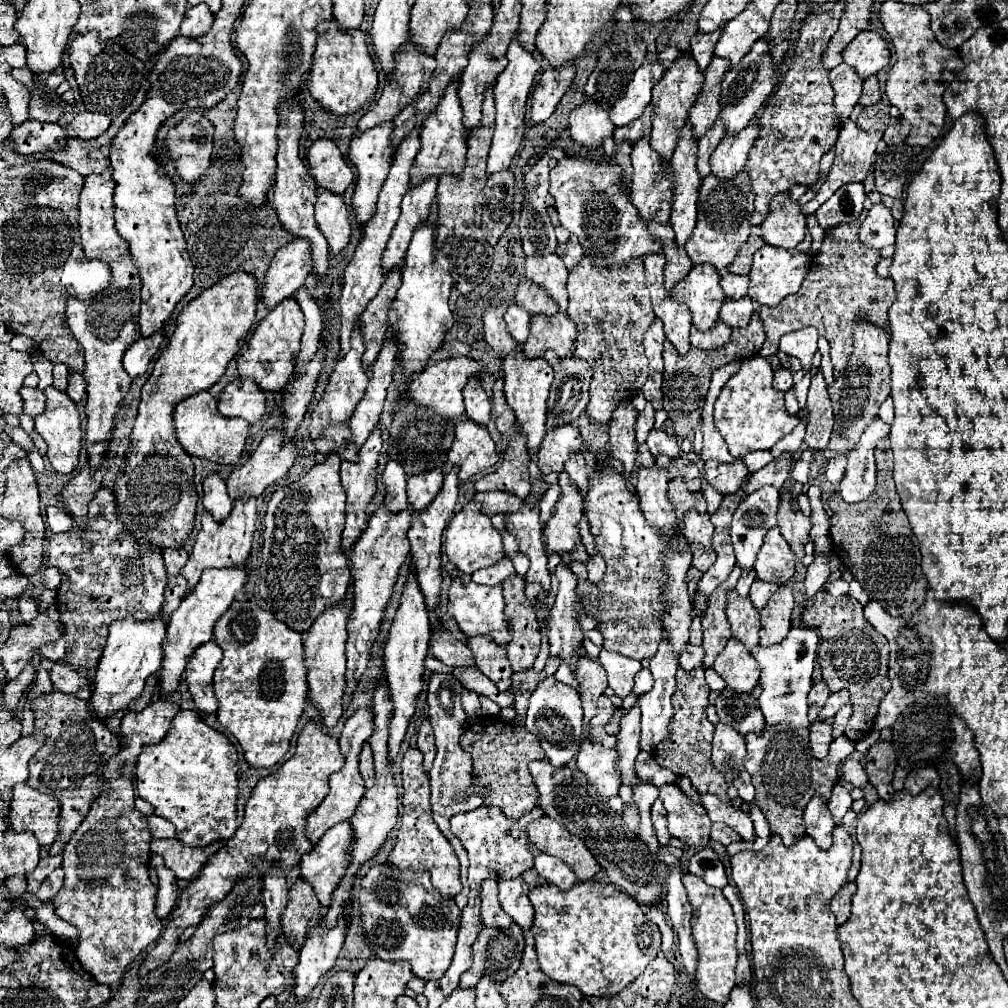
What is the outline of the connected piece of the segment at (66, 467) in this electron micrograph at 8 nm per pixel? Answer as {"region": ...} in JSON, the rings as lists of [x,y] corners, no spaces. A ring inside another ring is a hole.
{"region":[[[48,387],[44,389],[46,395],[46,411],[36,417],[36,431],[40,433],[40,437],[46,441],[48,445],[48,459],[52,463],[52,467],[62,473],[62,475],[70,475],[76,465],[78,465],[78,455],[80,455],[80,443],[83,440],[83,432],[81,427],[80,415],[78,415],[78,407],[76,403],[62,391]]]}

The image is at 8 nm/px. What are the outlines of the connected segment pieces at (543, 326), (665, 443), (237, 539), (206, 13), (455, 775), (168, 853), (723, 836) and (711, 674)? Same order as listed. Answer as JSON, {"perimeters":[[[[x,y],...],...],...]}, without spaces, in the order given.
{"perimeters":[[[[556,313],[554,317],[534,315],[530,321],[530,335],[522,345],[522,353],[526,357],[538,359],[544,357],[546,351],[554,351],[556,357],[570,357],[572,343],[576,339],[576,325],[568,319],[568,315]]],[[[652,429],[652,431],[650,431],[646,445],[648,445],[648,449],[650,449],[650,453],[652,453],[654,457],[666,455],[666,457],[670,457],[670,459],[676,459],[676,457],[682,455],[682,449],[680,449],[676,437],[674,437],[674,435],[668,435],[668,433],[664,433],[664,431],[658,431],[658,429]]],[[[252,497],[252,499],[236,499],[228,519],[224,519],[220,523],[216,523],[212,519],[212,515],[204,513],[202,515],[202,527],[200,527],[200,531],[196,535],[192,555],[190,555],[188,563],[182,567],[182,571],[180,571],[188,581],[188,589],[194,589],[194,585],[198,583],[198,579],[202,575],[202,569],[206,569],[206,567],[232,567],[232,565],[244,563],[248,559],[248,555],[250,555],[254,525],[256,525],[256,497]]],[[[200,3],[200,5],[190,7],[190,9],[186,11],[180,33],[182,33],[184,37],[198,39],[198,37],[206,35],[206,33],[212,29],[212,23],[214,23],[214,15],[210,13],[208,5]]],[[[432,673],[430,681],[428,681],[428,695],[426,695],[426,703],[428,703],[428,715],[430,715],[430,723],[434,727],[434,737],[436,737],[436,759],[434,765],[430,769],[430,789],[432,789],[432,813],[434,813],[434,821],[438,823],[440,831],[444,833],[444,837],[450,841],[450,845],[454,847],[458,859],[460,859],[460,882],[462,891],[454,898],[459,909],[463,909],[468,902],[468,857],[466,851],[460,843],[460,839],[456,839],[450,831],[450,817],[462,811],[472,811],[476,807],[482,805],[482,797],[474,793],[472,789],[472,759],[466,751],[462,751],[458,739],[464,733],[464,723],[466,723],[466,713],[462,709],[462,683],[452,675],[452,673]]],[[[152,839],[150,851],[164,859],[164,865],[176,873],[178,879],[192,879],[204,863],[220,849],[220,843],[210,843],[206,847],[186,847],[180,839]]],[[[712,823],[710,839],[712,839],[712,841],[716,841],[716,843],[722,843],[722,845],[730,845],[732,841],[740,841],[740,835],[738,835],[736,831],[732,831],[728,825]]],[[[712,667],[706,669],[706,681],[708,681],[710,689],[714,689],[714,691],[722,691],[722,689],[726,687],[726,685],[724,685],[724,679],[722,679]]]]}

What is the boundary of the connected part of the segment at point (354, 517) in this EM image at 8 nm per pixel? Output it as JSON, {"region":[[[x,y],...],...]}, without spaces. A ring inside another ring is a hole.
{"region":[[[380,423],[374,427],[372,435],[366,439],[364,447],[360,447],[358,451],[358,461],[342,461],[340,467],[340,481],[342,487],[346,489],[346,525],[344,525],[344,533],[342,533],[342,547],[344,551],[350,549],[360,531],[366,527],[366,505],[370,503],[374,491],[376,491],[376,477],[378,477],[378,457],[380,457],[380,449],[382,449],[382,435],[380,435]]]}

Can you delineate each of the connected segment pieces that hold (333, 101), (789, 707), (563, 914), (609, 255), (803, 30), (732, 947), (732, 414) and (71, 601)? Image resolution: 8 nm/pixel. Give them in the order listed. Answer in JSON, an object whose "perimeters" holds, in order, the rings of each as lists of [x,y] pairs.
{"perimeters":[[[[334,19],[316,27],[316,51],[310,71],[310,93],[332,113],[354,113],[362,105],[374,99],[378,89],[378,71],[368,51],[368,33],[362,29],[344,29]]],[[[796,625],[790,629],[788,637],[772,647],[756,647],[754,659],[760,665],[760,709],[766,717],[768,725],[780,725],[786,723],[790,727],[808,727],[808,703],[806,695],[812,687],[812,669],[816,659],[816,647],[820,643],[820,637],[814,629]]],[[[582,881],[570,891],[558,891],[554,885],[538,885],[530,891],[530,903],[534,905],[532,933],[536,939],[540,969],[548,973],[552,981],[574,985],[584,995],[604,997],[622,991],[646,969],[652,959],[656,959],[660,951],[660,931],[656,923],[644,915],[630,895],[624,895],[624,891],[616,889],[612,883]]],[[[566,157],[550,171],[550,195],[556,199],[556,211],[564,229],[580,239],[582,251],[598,267],[620,265],[644,255],[660,253],[662,247],[648,233],[644,221],[626,191],[620,187],[622,169],[618,165],[598,165],[582,157]]],[[[838,1],[830,11],[822,15],[808,15],[800,23],[800,35],[792,53],[792,63],[778,89],[770,95],[762,109],[758,119],[760,135],[754,141],[746,163],[746,173],[754,193],[754,213],[750,217],[752,225],[764,223],[774,195],[790,191],[792,185],[810,187],[816,183],[820,159],[838,139],[840,119],[832,107],[834,91],[828,81],[828,69],[824,69],[818,59],[832,33],[838,29],[842,9],[844,5]]],[[[684,875],[682,883],[688,891],[688,899],[692,905],[692,935],[698,947],[698,971],[696,971],[696,985],[702,995],[706,995],[710,1001],[726,1003],[730,997],[730,991],[736,985],[736,923],[734,913],[728,903],[728,899],[722,895],[720,889],[714,889],[706,885],[696,875]]],[[[750,357],[742,361],[740,371],[724,385],[714,405],[714,425],[724,437],[728,451],[734,457],[744,457],[758,449],[772,449],[798,423],[798,415],[788,415],[784,407],[784,393],[772,387],[774,371],[764,357]]],[[[108,487],[98,489],[94,495],[84,529],[70,529],[48,537],[46,557],[48,565],[60,571],[62,581],[54,601],[60,611],[60,639],[40,649],[44,659],[92,669],[100,661],[112,621],[124,619],[130,613],[136,619],[154,619],[162,609],[166,587],[162,551],[160,547],[144,547],[144,543],[124,531],[114,491]]]]}

